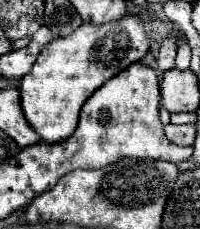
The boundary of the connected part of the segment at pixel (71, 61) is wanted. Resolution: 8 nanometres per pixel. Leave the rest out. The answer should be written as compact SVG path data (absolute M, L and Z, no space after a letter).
M123 16L101 26L81 24L71 36L55 38L37 56L33 68L21 80L21 106L33 130L45 142L61 142L69 138L79 122L85 100L101 88L109 78L139 62L149 52L149 34L139 16Z

